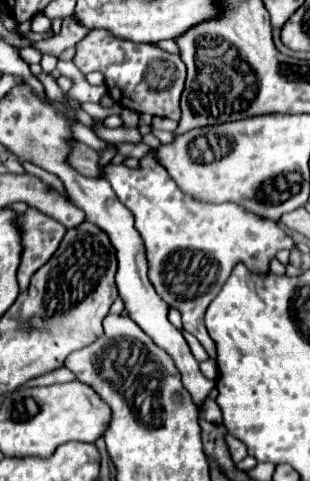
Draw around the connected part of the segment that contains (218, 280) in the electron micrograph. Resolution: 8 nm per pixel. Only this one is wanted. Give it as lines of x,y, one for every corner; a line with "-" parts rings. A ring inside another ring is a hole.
154,152
140,158
138,168
108,164
104,168
104,178
112,184
118,200
134,214
134,226
144,238
150,262
148,276
156,292
168,306
180,310
184,330
198,338
210,358
216,358
214,340
204,326
208,304
218,296
238,262
244,262
252,274
266,276
270,272
270,260
280,250
294,248
292,238
276,222
254,216
238,204
202,204
186,196
166,168
158,164

